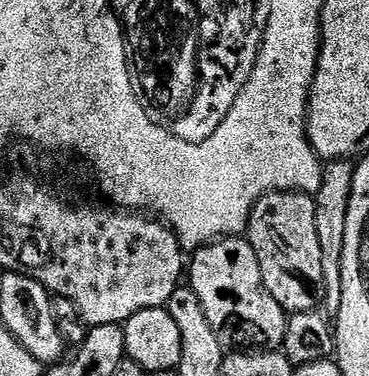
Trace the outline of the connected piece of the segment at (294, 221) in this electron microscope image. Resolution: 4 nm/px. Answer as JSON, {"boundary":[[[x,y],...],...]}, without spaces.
{"boundary":[[[269,192],[253,206],[245,239],[251,243],[269,294],[288,314],[316,311],[327,299],[314,195]]]}

